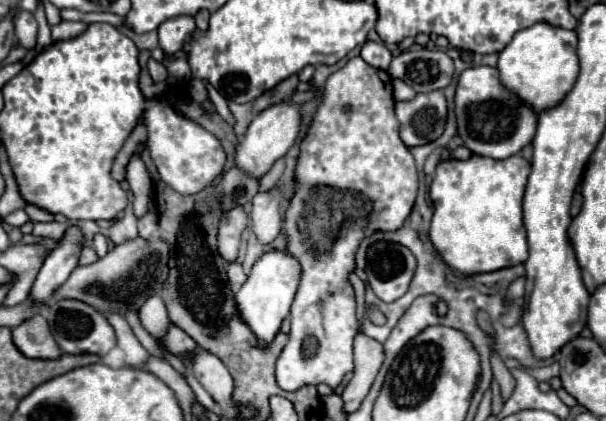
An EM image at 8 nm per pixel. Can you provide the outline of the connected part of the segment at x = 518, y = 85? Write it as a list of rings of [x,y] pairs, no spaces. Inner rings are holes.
[[[535,23],[513,35],[511,43],[499,53],[497,69],[501,83],[515,91],[537,113],[557,105],[573,87],[579,69],[577,57],[577,31],[561,29],[549,23]]]

